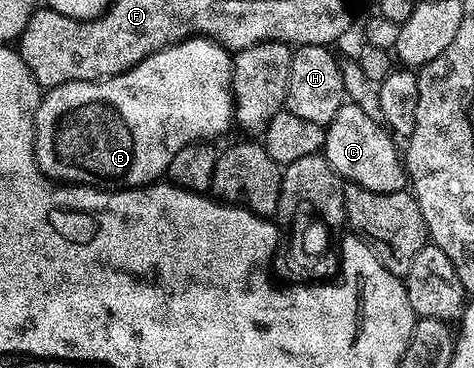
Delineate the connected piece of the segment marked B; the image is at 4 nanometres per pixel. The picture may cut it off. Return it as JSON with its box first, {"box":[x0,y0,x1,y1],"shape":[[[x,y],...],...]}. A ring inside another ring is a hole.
{"box":[33,56,235,190],"shape":[[[147,56],[137,66],[127,72],[115,75],[114,78],[103,78],[99,82],[68,82],[58,86],[50,86],[44,91],[41,103],[33,116],[33,147],[37,153],[37,163],[47,177],[62,184],[78,186],[95,186],[110,190],[132,190],[135,186],[147,186],[166,177],[171,160],[175,160],[175,152],[192,142],[204,142],[216,139],[216,134],[225,134],[229,125],[235,122],[235,95],[233,93],[233,70],[157,70],[157,57]],[[121,114],[125,114],[125,122],[129,122],[129,130],[121,130]]]}

